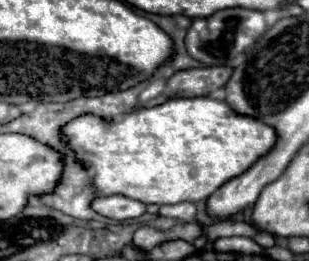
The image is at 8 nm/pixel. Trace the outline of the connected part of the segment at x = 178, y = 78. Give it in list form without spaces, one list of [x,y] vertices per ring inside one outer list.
[[[229,66],[181,70],[173,74],[165,84],[161,100],[169,100],[175,96],[207,96],[213,90],[225,86],[229,76],[231,76]]]

